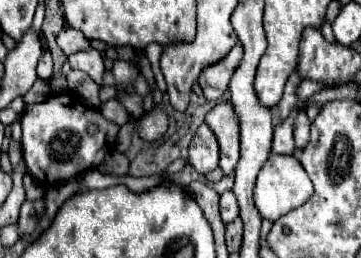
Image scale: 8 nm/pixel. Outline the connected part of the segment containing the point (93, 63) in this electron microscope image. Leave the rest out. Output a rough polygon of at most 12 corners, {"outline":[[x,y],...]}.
{"outline":[[97,50],[71,54],[71,68],[103,84],[105,66]]}

